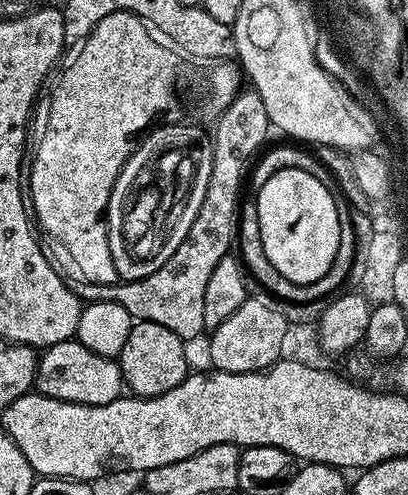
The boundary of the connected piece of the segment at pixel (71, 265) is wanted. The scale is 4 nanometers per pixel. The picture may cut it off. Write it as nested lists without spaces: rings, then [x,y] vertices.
[[[252,89],[243,90],[228,106],[221,108],[219,115],[222,116],[219,117],[214,131],[212,129],[212,177],[208,177],[208,189],[204,189],[200,213],[196,213],[196,221],[192,221],[188,237],[180,241],[180,249],[176,249],[176,253],[172,253],[172,257],[168,257],[168,261],[164,261],[164,265],[156,269],[156,273],[148,273],[148,277],[143,279],[100,285],[88,281],[84,273],[80,273],[80,265],[76,265],[68,249],[60,245],[45,248],[50,264],[54,266],[64,285],[68,285],[68,289],[72,289],[78,299],[86,303],[112,301],[116,305],[124,305],[131,320],[164,325],[164,329],[172,329],[172,333],[179,335],[183,341],[191,341],[190,339],[207,330],[204,325],[204,292],[216,265],[220,265],[222,258],[231,254],[235,246],[240,204],[244,198],[242,183],[244,187],[252,160],[263,150],[262,142],[265,141],[266,134],[271,134],[272,131],[268,109],[264,109],[264,101],[260,101],[260,97]]]

